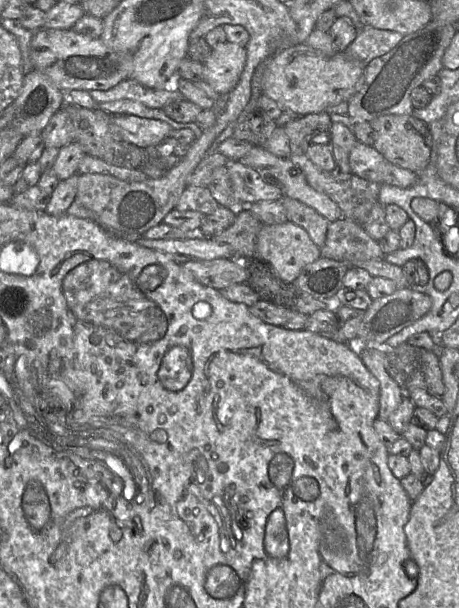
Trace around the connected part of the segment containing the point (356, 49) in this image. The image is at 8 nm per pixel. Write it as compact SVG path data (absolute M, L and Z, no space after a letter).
M364 26L358 29L356 38L344 52L367 65L374 58L388 53L403 37L395 31Z

